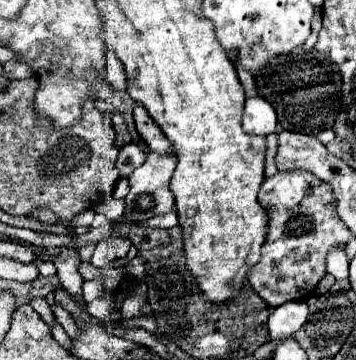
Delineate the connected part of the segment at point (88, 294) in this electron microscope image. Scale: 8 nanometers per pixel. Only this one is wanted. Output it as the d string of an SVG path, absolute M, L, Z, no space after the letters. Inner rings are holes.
M97 280L84 281L82 285L83 297L86 303L91 303L102 295L102 284Z

